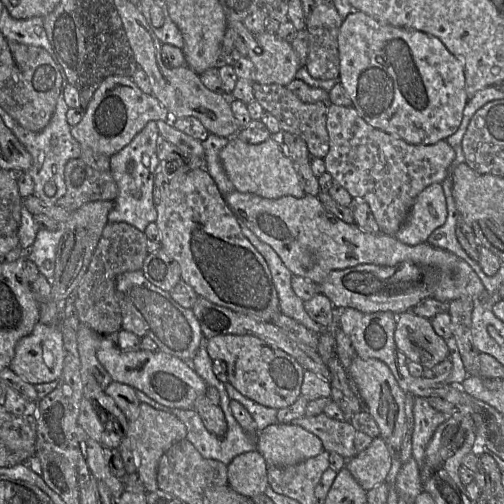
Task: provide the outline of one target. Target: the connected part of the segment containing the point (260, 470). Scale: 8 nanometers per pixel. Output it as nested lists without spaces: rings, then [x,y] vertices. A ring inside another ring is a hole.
[[[258,450],[240,454],[227,465],[228,485],[235,492],[248,498],[264,494],[269,485],[268,467]]]

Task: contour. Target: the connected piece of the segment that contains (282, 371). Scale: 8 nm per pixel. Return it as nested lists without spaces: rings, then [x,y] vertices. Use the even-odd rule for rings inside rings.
[[[224,334],[205,341],[212,360],[226,362],[229,383],[245,397],[270,408],[292,405],[301,395],[304,369],[289,354],[254,335]]]

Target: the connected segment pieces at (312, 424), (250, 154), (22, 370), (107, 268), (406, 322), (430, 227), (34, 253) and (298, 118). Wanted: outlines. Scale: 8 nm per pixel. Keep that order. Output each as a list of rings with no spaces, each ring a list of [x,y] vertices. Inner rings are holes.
[[[321,413],[311,417],[303,416],[293,420],[290,424],[298,425],[306,431],[316,435],[322,441],[324,451],[337,453],[346,460],[349,460],[356,455],[354,439],[357,431],[348,421],[338,421]]]
[[[233,136],[220,151],[220,159],[236,191],[269,199],[284,196],[302,198],[306,195],[297,173],[297,166],[288,156],[279,136],[272,136],[259,144],[248,144]]]
[[[37,322],[32,332],[17,342],[9,368],[24,381],[32,385],[39,385],[58,381],[63,366],[64,346],[61,324],[49,326]]]
[[[125,222],[107,223],[103,229],[88,269],[73,295],[79,322],[97,335],[114,337],[122,329],[122,314],[116,296],[116,279],[120,274],[142,269],[148,255],[147,238],[136,227]]]
[[[413,310],[397,315],[395,343],[397,348],[406,356],[408,362],[418,363],[423,368],[432,369],[445,359],[450,358],[446,340],[436,333],[429,319],[415,314]]]
[[[431,184],[418,194],[406,221],[394,237],[407,245],[427,242],[428,237],[445,223],[447,213],[442,185]]]
[[[62,225],[54,231],[39,229],[34,244],[26,252],[27,259],[36,264],[40,274],[50,284],[54,278],[57,248],[62,235]]]
[[[253,83],[253,90],[256,101],[277,119],[282,133],[289,132],[300,136],[307,143],[311,158],[324,159],[328,155],[330,151],[327,130],[329,102],[303,102],[286,86],[278,84]]]

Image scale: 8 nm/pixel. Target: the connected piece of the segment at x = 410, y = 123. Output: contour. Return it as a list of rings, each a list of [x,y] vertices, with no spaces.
[[[362,11],[350,13],[338,35],[340,83],[359,115],[371,126],[414,145],[432,145],[459,128],[469,100],[464,65],[437,37],[381,23]]]

